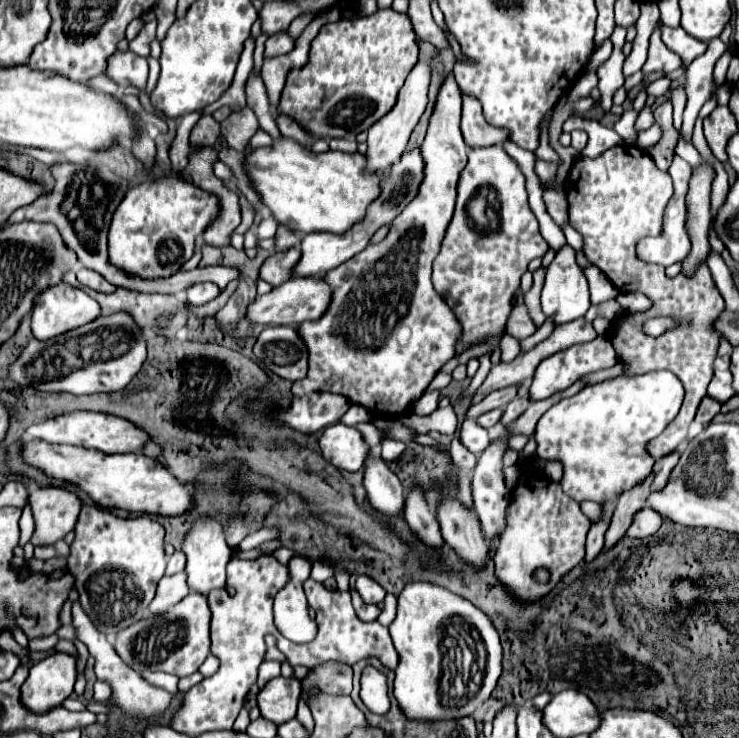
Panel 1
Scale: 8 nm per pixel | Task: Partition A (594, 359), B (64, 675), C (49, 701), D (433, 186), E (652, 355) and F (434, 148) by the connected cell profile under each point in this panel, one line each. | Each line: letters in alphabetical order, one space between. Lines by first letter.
A
B C
D F
E

